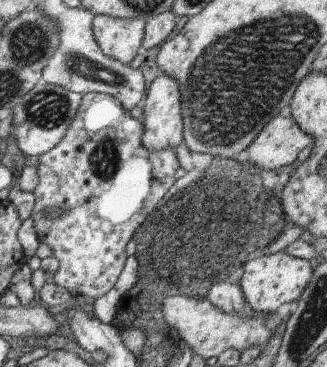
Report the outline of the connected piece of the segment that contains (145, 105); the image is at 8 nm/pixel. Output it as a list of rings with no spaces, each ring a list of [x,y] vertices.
[[[160,71],[153,84],[146,90],[146,96],[141,104],[145,116],[145,130],[143,130],[143,146],[147,150],[165,150],[183,143],[183,112],[181,111],[181,88],[173,76],[167,76]]]

